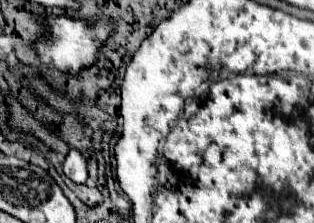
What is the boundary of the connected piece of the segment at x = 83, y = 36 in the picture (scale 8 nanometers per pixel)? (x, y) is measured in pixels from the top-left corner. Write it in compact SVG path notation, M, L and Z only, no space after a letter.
M58 16L58 18L48 20L48 26L50 26L52 40L50 42L38 40L36 50L40 52L40 56L44 58L46 64L54 64L64 72L78 72L80 68L94 64L96 62L96 50L106 42L106 38L112 32L112 26L108 22L78 20L78 18L66 18L66 16Z

